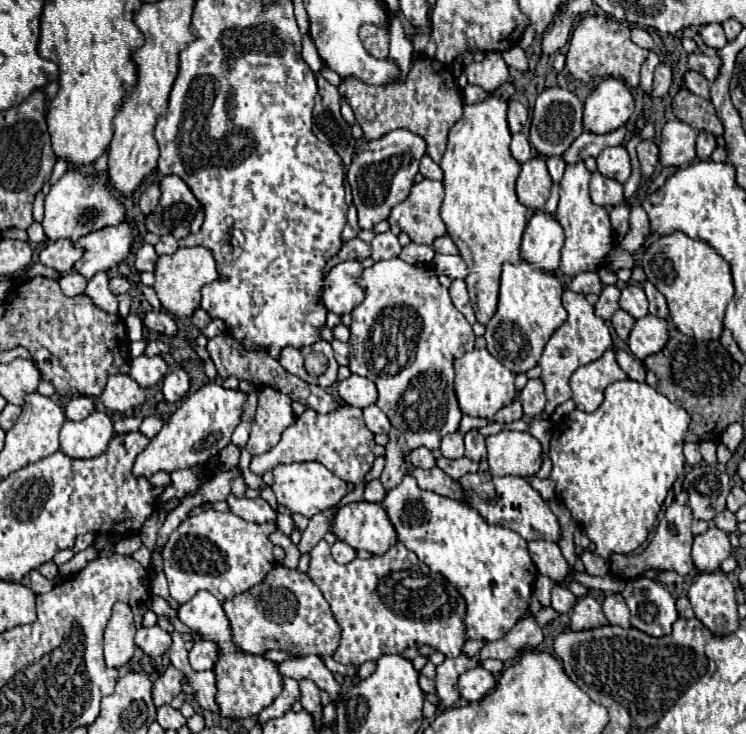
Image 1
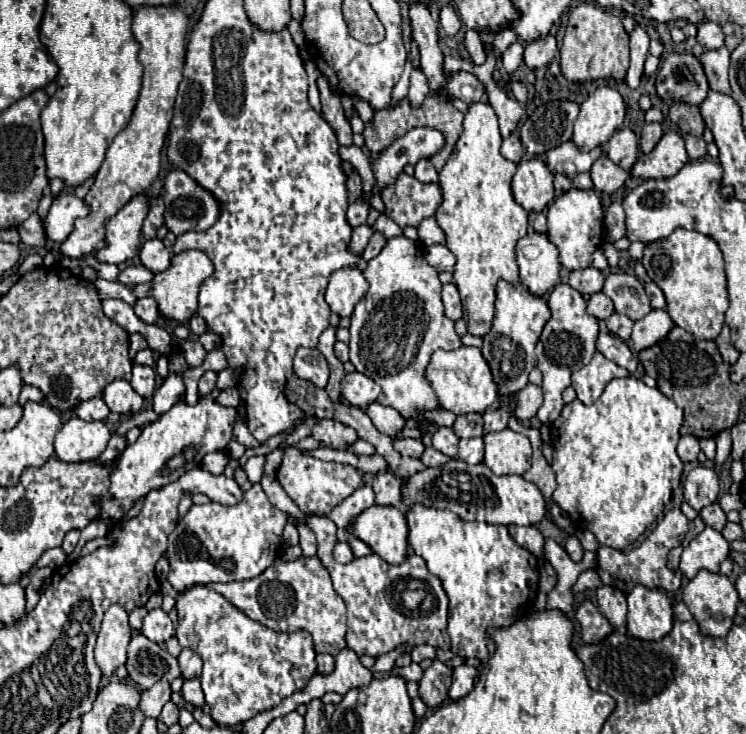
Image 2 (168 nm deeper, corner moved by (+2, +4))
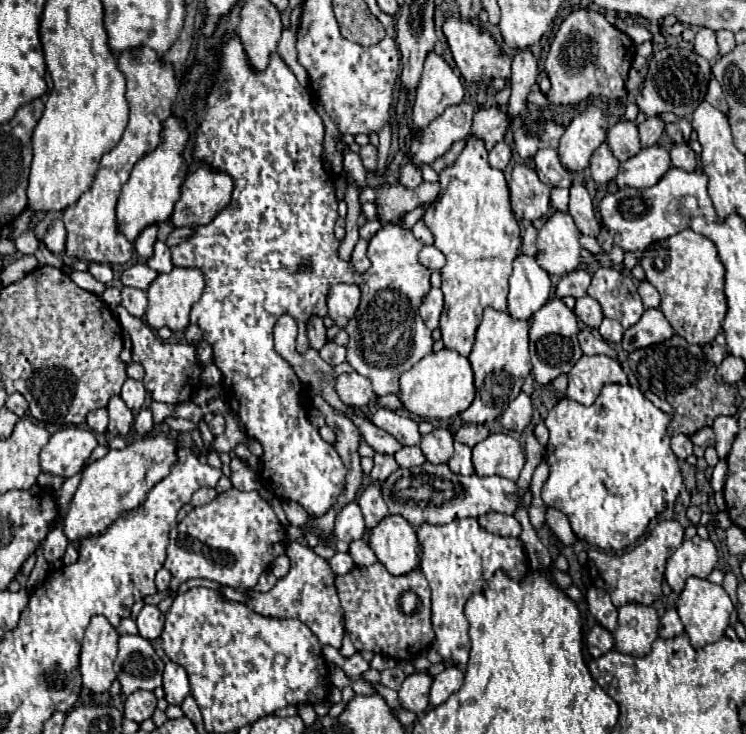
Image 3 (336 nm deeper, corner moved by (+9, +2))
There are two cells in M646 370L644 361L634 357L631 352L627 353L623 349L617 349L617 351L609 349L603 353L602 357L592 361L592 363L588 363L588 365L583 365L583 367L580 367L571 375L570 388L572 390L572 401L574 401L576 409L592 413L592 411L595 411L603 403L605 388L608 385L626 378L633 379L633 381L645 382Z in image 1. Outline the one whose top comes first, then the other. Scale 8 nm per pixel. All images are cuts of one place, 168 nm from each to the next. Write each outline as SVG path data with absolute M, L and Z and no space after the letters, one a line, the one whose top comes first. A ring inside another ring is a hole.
M612 349L602 357L583 365L571 375L570 388L576 409L592 413L604 400L605 388L615 381L628 378L619 367Z
M617 349L614 351L615 359L623 371L627 374L629 379L633 381L645 382L646 379L646 365L641 359L634 357L632 353L623 349Z

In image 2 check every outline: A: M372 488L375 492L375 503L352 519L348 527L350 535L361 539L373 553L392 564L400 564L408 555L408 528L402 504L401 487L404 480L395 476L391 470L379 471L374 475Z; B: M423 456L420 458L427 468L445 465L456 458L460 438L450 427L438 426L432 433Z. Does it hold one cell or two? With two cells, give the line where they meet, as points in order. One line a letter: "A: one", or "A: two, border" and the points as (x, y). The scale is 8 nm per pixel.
A: two, border (376, 504), (391, 504), (402, 509)
B: two, border (428, 444), (440, 451), (451, 458)

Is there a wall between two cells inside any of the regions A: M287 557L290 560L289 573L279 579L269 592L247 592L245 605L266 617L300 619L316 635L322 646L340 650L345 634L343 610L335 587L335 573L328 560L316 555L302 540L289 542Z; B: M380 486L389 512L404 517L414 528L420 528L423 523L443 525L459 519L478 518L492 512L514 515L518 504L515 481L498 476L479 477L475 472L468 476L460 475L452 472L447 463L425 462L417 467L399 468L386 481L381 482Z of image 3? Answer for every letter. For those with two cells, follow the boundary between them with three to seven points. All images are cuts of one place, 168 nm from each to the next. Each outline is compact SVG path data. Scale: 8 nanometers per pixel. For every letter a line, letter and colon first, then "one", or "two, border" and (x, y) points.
A: one
B: one

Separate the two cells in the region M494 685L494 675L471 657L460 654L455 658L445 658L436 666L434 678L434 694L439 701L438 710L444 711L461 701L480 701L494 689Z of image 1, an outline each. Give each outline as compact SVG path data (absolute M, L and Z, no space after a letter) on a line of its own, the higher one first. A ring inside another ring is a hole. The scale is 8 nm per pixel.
M460 654L455 658L445 658L440 665L436 666L434 694L439 701L439 711L444 711L456 706L457 703L461 703L457 690L459 677L468 669L476 667L477 664L471 657Z
M481 664L468 669L461 674L457 684L457 690L463 703L480 701L489 691L494 689L496 679Z

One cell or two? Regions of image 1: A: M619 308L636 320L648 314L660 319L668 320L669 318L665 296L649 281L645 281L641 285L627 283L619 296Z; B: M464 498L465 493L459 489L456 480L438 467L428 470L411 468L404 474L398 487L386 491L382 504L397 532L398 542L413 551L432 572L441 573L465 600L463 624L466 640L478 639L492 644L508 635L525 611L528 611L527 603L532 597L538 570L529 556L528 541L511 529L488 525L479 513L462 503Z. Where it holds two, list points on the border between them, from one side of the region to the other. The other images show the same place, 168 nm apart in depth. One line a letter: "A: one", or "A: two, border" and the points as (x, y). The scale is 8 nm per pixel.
A: two, border (642, 284), (646, 299), (649, 313)
B: two, border (408, 473), (415, 479), (416, 484), (420, 488), (461, 500)

